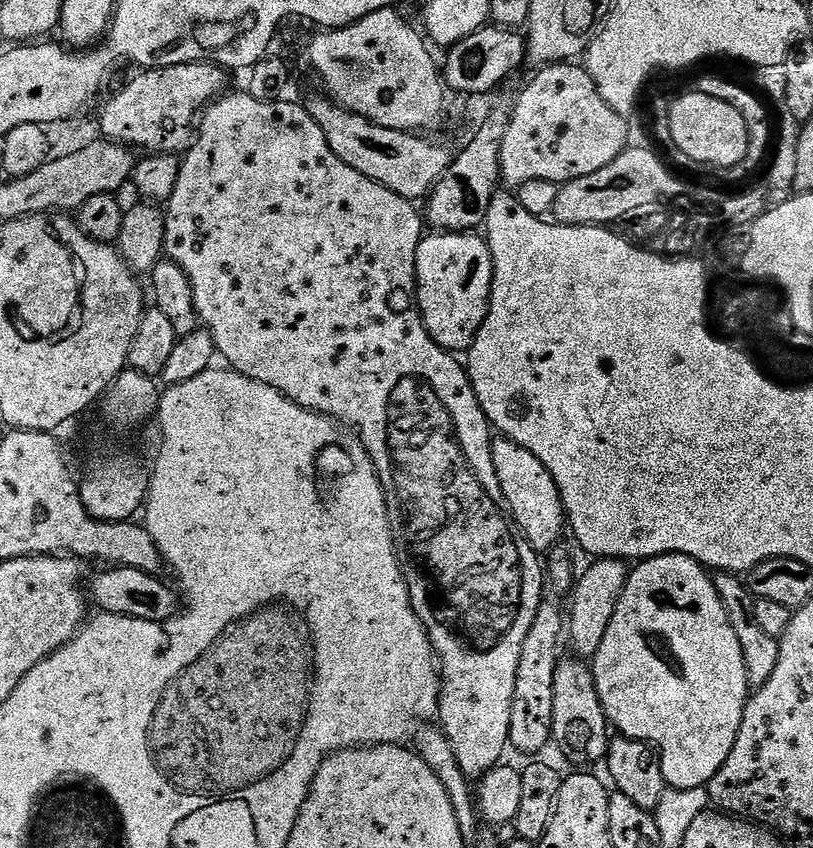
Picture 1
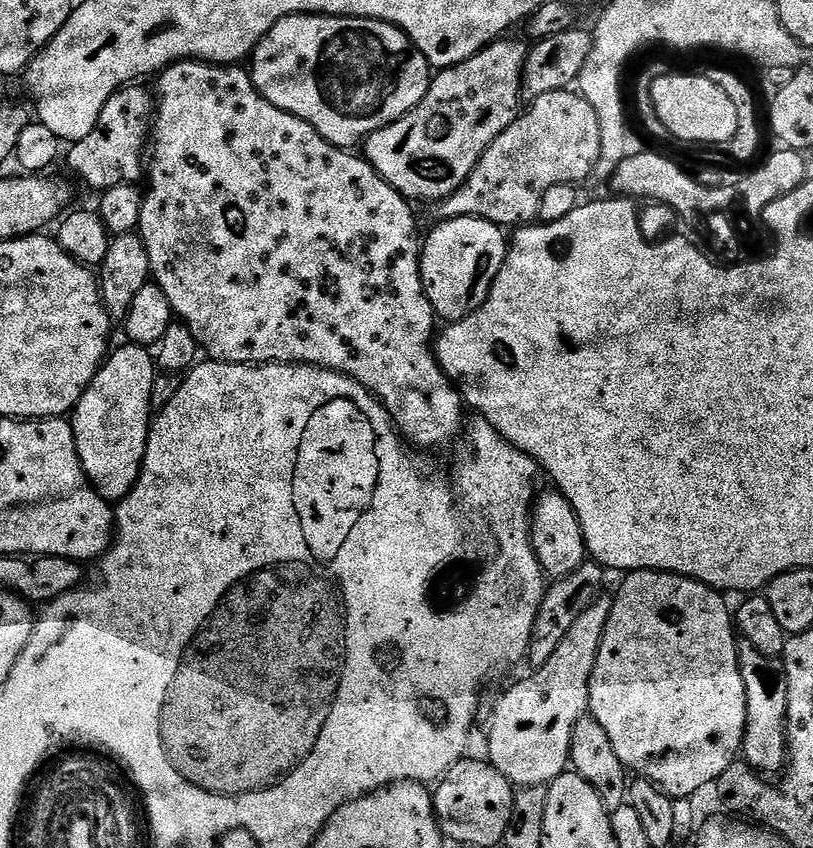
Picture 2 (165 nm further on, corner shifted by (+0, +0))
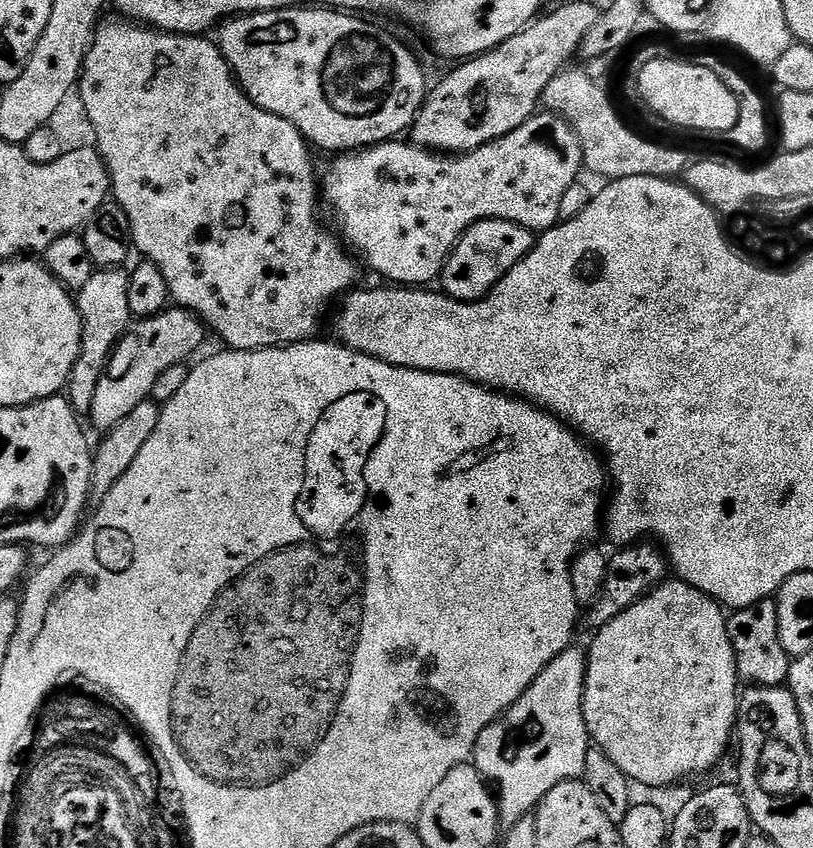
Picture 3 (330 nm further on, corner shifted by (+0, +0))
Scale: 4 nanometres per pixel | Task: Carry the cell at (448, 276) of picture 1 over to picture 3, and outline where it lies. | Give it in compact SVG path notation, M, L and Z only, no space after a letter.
M479 220L456 243L442 273L442 291L454 300L483 300L493 286L532 249L534 233L509 220Z

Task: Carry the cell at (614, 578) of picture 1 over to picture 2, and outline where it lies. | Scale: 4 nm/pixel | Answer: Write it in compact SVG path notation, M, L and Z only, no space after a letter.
M601 594L580 615L574 618L574 626L570 626L566 638L558 642L558 650L541 668L535 669L529 680L520 680L500 701L488 720L488 753L489 764L497 768L516 788L529 788L538 784L549 785L565 772L570 764L570 738L574 726L589 711L588 695L590 682L594 674L594 662L598 658L598 650L602 646L602 634L606 634L606 622L610 622L610 610L613 597Z

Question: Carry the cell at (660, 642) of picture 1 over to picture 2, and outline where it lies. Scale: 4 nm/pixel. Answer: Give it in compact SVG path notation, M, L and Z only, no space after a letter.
M647 570L642 572L630 572L623 577L624 580L620 584L620 589L614 592L614 599L612 602L612 609L610 610L610 622L606 622L606 634L602 634L602 646L598 650L598 658L594 662L594 674L590 682L590 694L588 695L588 706L590 714L595 718L602 730L606 730L606 735L610 738L610 746L614 746L614 754L618 754L618 758L624 763L625 768L629 773L635 774L641 780L648 780L655 784L665 795L671 798L695 797L695 792L700 792L704 787L715 785L716 780L729 766L737 763L738 757L741 755L744 746L744 731L746 730L746 686L742 682L742 674L740 673L740 663L738 662L738 654L736 649L738 647L738 632L734 627L734 616L730 611L728 612L728 604L723 595L717 589L709 588L708 585L691 580L689 576L682 576L675 572L649 572Z

